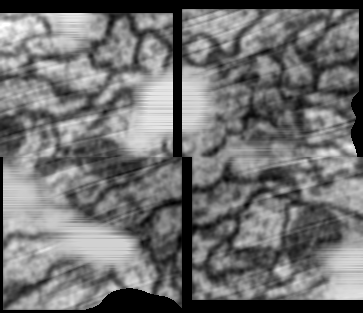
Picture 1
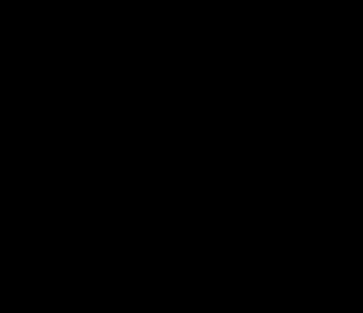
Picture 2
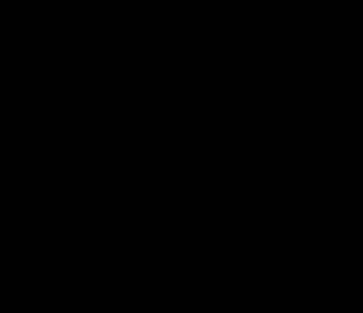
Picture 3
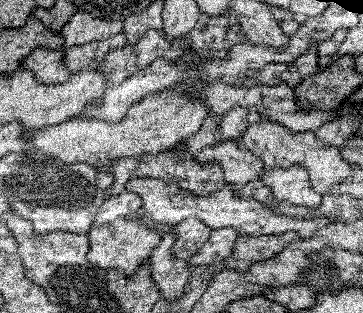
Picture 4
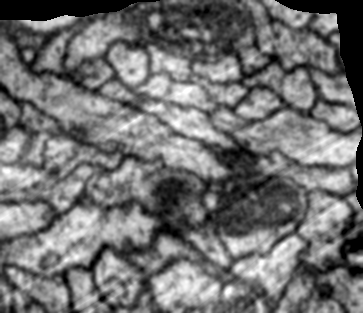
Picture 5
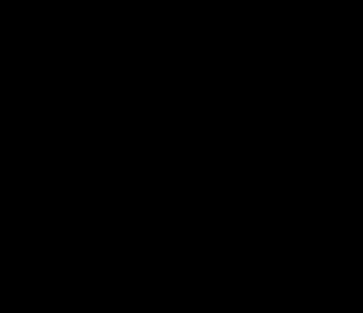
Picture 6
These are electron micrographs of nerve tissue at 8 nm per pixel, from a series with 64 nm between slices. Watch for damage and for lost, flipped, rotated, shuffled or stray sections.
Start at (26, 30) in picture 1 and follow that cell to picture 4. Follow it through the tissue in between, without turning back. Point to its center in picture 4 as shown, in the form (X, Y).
(7, 49)

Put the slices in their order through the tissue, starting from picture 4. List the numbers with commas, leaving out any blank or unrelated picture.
4, 5, 1

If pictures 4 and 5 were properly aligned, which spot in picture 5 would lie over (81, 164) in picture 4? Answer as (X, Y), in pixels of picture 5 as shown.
(225, 186)

